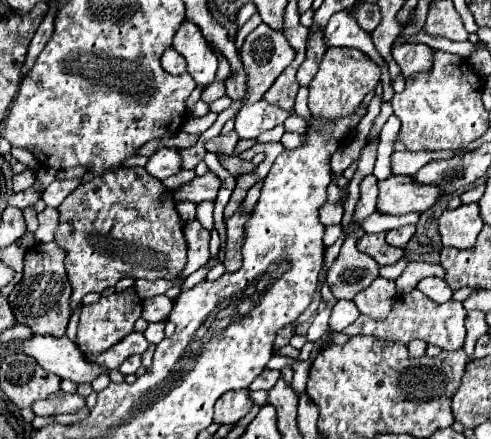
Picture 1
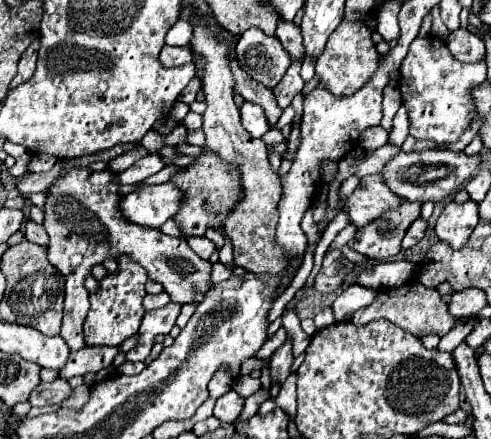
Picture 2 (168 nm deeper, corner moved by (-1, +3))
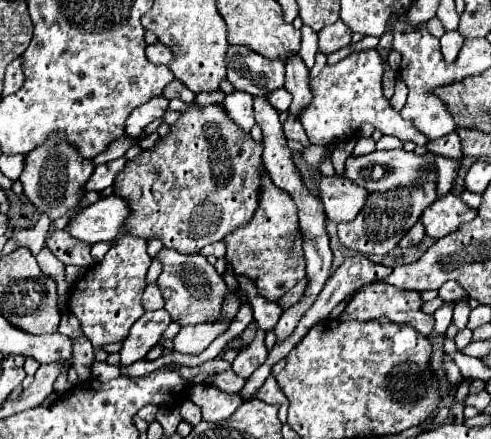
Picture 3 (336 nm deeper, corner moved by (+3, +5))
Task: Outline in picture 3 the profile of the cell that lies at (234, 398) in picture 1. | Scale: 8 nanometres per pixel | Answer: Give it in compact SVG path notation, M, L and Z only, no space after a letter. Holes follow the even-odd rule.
M201 383L191 387L189 399L201 407L203 419L211 423L225 421L243 403L239 393L225 393L217 387L205 387Z

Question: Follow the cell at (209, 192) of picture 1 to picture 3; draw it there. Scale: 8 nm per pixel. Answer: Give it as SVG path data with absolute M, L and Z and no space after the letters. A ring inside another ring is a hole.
M109 195L83 209L81 215L67 225L67 231L71 237L85 243L113 241L123 233L129 215L129 203L119 195Z

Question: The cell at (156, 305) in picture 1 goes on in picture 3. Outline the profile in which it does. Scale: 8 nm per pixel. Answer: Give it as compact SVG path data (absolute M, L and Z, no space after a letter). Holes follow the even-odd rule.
M151 283L151 285L145 287L145 291L143 291L143 307L147 311L163 307L163 297L161 297L161 291L159 291L157 283Z

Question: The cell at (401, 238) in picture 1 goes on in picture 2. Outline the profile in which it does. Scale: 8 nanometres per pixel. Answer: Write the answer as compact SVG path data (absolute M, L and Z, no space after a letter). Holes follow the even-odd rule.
M417 219L405 233L405 239L403 239L403 249L409 249L413 245L417 245L423 235L425 235L425 229L427 229L427 221L425 219Z

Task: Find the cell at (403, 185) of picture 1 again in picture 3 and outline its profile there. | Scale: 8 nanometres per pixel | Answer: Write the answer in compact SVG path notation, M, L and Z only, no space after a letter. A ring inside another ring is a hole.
M321 177L317 181L325 213L333 223L353 221L363 209L369 191L345 177Z

